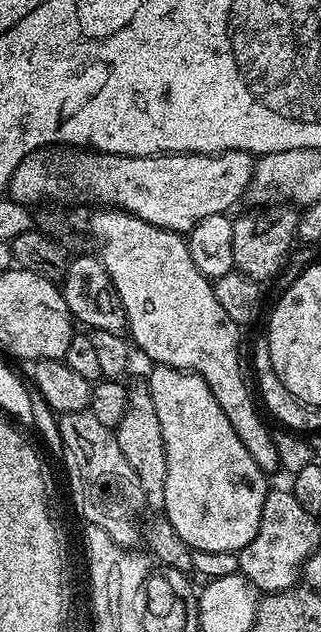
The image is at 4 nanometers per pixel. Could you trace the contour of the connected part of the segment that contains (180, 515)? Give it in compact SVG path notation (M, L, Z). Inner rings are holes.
M154 367L147 379L151 402L155 402L155 414L159 414L159 426L163 426L163 446L167 454L167 486L163 516L169 520L175 533L190 550L202 552L240 552L259 530L265 496L271 491L266 473L255 466L255 458L247 454L247 446L239 442L235 426L227 422L227 414L215 400L215 394L201 376L182 372L179 368Z

